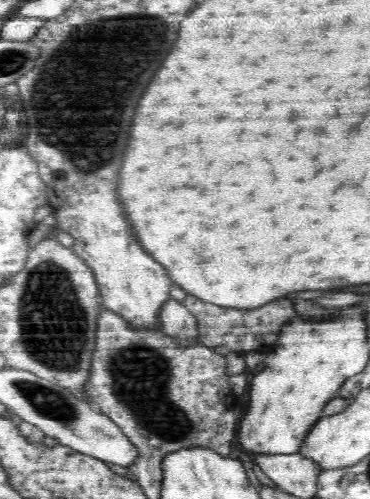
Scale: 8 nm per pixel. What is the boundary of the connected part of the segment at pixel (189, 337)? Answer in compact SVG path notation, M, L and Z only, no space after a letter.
M171 299L160 308L158 325L164 334L176 339L178 344L194 344L200 335L194 315L183 305L182 301Z

